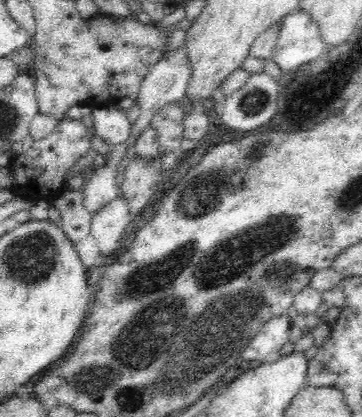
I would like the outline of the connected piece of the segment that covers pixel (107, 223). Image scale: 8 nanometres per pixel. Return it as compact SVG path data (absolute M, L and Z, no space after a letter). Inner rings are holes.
M120 193L91 216L90 234L96 239L101 257L111 255L120 248L124 232L131 225L133 215L127 200Z

